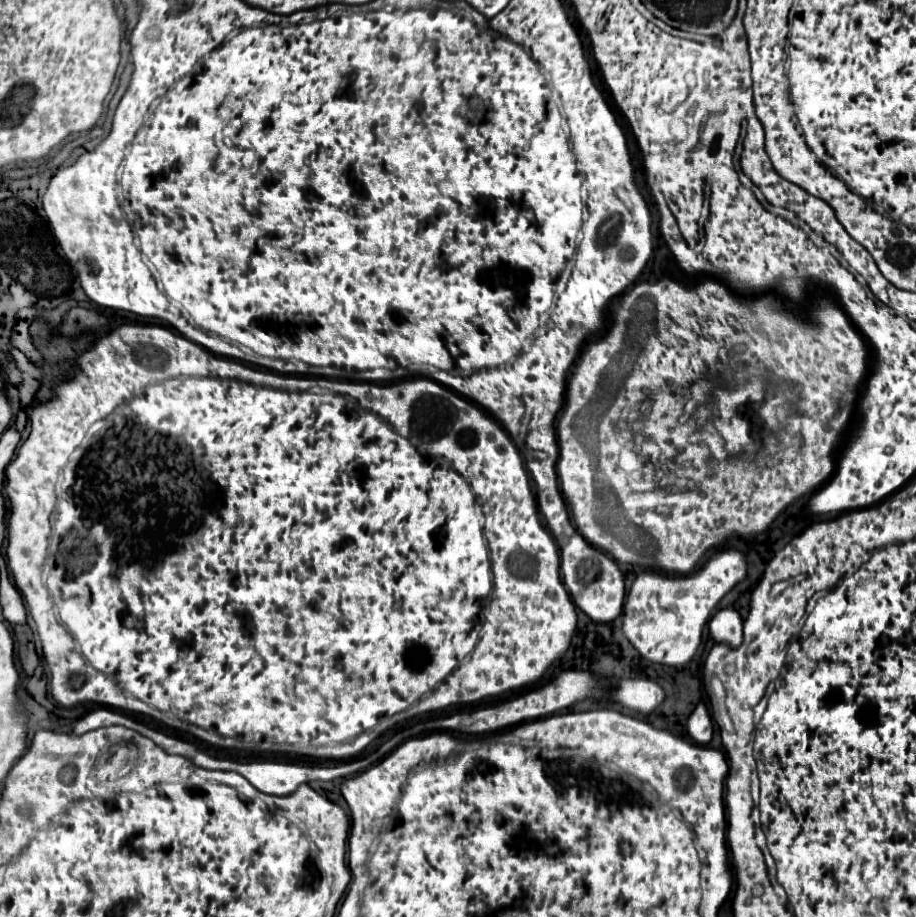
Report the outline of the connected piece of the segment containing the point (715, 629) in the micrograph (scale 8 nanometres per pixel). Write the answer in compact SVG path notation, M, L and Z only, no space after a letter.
M733 607L721 609L709 621L709 633L717 643L723 641L737 647L743 641L743 619Z

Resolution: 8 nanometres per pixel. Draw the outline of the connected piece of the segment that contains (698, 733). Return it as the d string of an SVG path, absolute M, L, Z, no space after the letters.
M699 703L699 705L695 707L695 711L689 715L687 733L691 735L691 739L693 739L697 745L707 745L707 743L711 741L713 721L711 721L711 715L709 715L705 703Z

